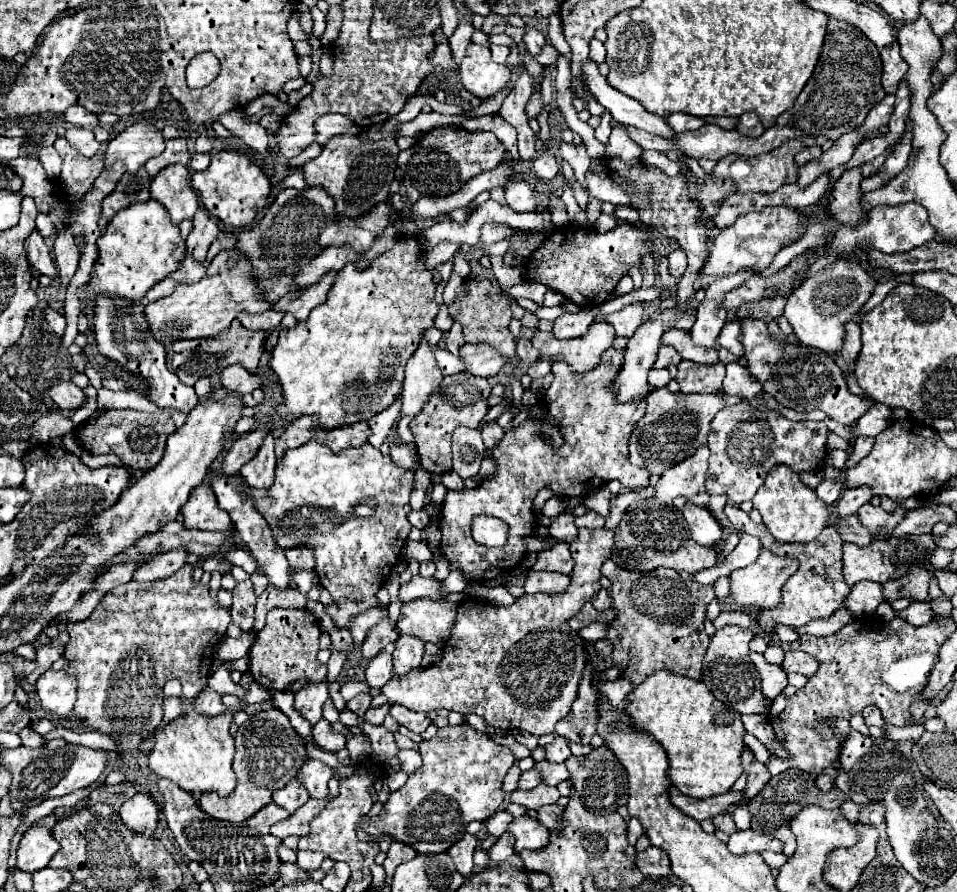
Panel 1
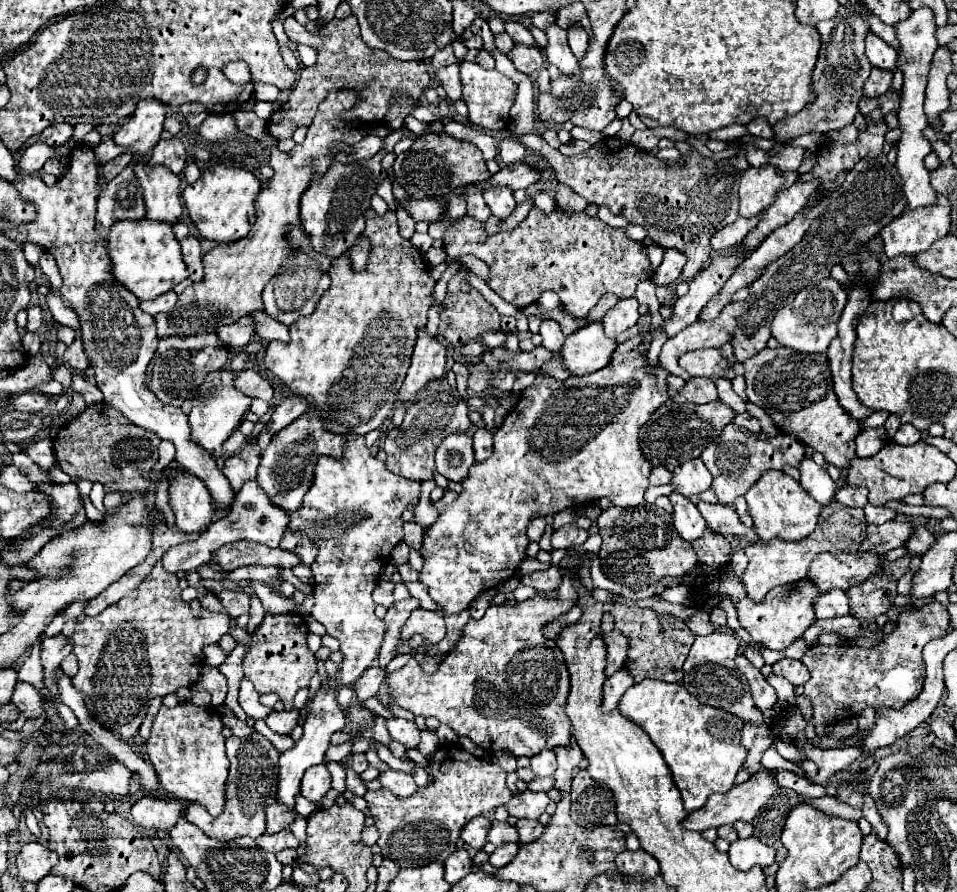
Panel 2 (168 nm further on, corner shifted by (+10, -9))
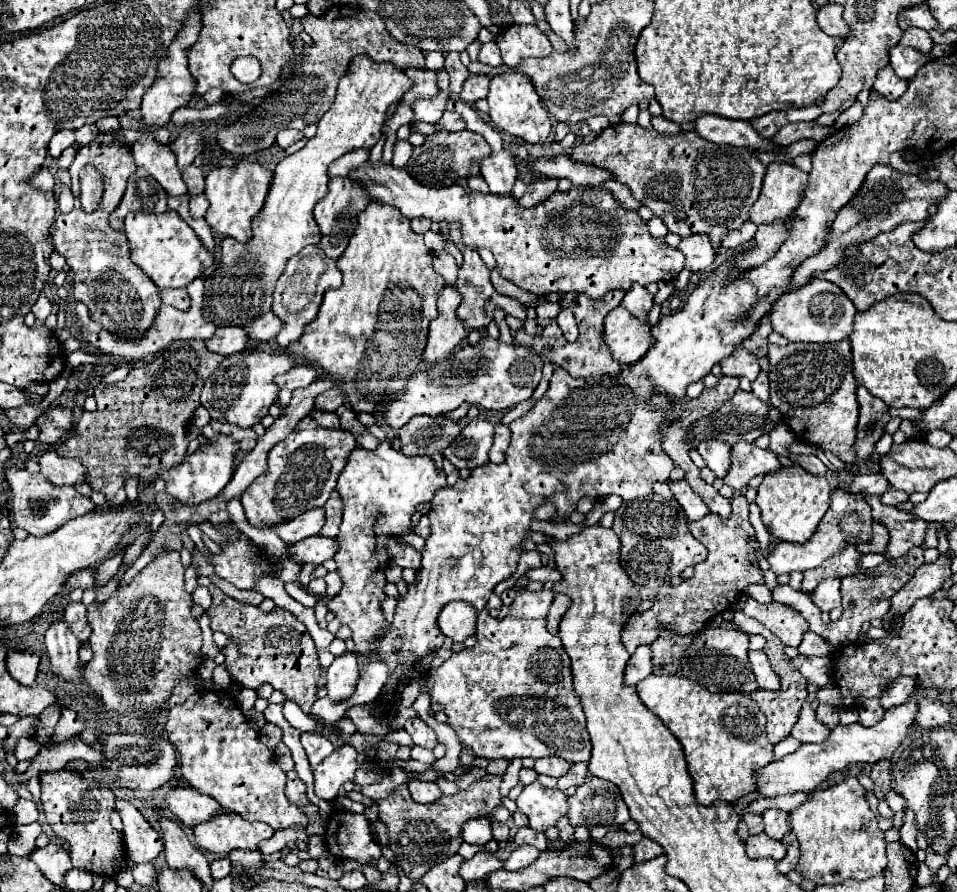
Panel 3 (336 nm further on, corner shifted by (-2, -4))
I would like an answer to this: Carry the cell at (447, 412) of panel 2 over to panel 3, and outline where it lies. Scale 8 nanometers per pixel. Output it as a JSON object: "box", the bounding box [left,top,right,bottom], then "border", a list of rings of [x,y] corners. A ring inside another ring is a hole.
{"box":[399,414,463,456],"border":[[[447,414],[415,416],[403,428],[399,428],[401,452],[405,456],[443,454],[447,444],[459,436],[461,428],[463,420],[451,420]]]}

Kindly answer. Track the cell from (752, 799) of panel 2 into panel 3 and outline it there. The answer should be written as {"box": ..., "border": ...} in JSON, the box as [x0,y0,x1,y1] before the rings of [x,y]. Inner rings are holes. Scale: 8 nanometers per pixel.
{"box":[753,688,941,798],"border":[[[937,688],[917,690],[913,696],[909,696],[907,702],[885,710],[883,720],[875,726],[861,726],[859,722],[849,724],[849,726],[839,724],[831,730],[827,740],[823,740],[819,744],[811,744],[811,742],[801,744],[801,748],[797,752],[785,756],[783,760],[767,764],[765,768],[761,768],[755,774],[753,794],[761,796],[761,798],[773,798],[773,796],[783,796],[783,794],[795,794],[799,790],[813,790],[831,772],[845,770],[853,762],[871,762],[871,764],[875,764],[879,760],[891,760],[891,756],[899,748],[899,744],[909,734],[909,728],[913,726],[913,720],[915,720],[917,710],[919,710],[919,700],[923,700],[923,698],[941,700],[941,690],[937,690]]]}

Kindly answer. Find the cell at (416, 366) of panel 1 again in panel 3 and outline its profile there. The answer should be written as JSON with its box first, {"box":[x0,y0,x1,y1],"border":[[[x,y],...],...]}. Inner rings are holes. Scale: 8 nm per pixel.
{"box":[423,286,467,366],"border":[[[445,286],[443,292],[439,294],[439,300],[437,300],[439,316],[433,318],[429,324],[429,338],[427,338],[427,346],[423,352],[425,364],[433,366],[439,360],[449,358],[455,346],[467,336],[463,322],[455,314],[459,302],[461,302],[461,296],[451,286]]]}

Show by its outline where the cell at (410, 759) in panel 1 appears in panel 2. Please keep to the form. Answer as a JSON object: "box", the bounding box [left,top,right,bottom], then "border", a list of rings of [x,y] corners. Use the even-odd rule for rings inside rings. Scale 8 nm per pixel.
{"box":[379,771,419,797],"border":[[[385,771],[385,773],[381,773],[379,781],[383,787],[391,789],[399,797],[409,797],[419,789],[413,775],[403,773],[403,771]]]}

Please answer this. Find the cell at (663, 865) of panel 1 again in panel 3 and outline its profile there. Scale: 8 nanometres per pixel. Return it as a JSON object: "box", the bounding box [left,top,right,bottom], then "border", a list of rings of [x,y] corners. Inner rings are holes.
{"box":[633,838,663,862],"border":[[[643,838],[639,844],[633,846],[633,852],[635,852],[635,862],[643,862],[643,860],[651,860],[651,858],[661,856],[663,848],[659,844],[655,844],[653,840]]]}

